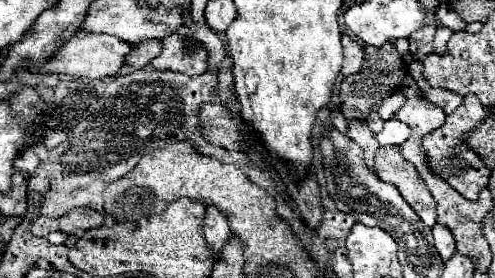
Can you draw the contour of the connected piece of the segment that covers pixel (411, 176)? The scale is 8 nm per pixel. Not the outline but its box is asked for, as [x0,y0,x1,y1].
[375,146,437,228]

